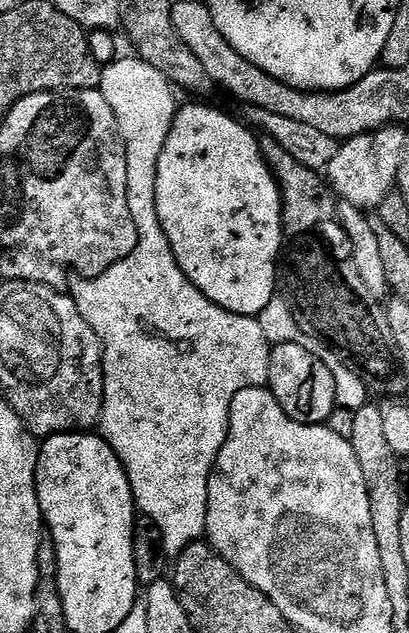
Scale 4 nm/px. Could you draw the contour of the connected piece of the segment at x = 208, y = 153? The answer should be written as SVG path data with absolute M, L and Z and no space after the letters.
M192 102L196 103L190 104L189 107L181 106L179 110L177 110L174 121L172 122L170 133L166 137L166 145L162 145L162 153L158 157L158 169L156 170L156 182L154 184L154 202L156 204L156 208L158 209L158 221L162 225L162 229L166 233L166 237L170 241L170 249L174 253L174 257L178 261L178 265L182 269L182 273L186 273L186 277L189 279L189 281L191 281L193 285L195 285L199 289L199 291L201 291L202 294L204 294L204 296L208 298L208 300L210 300L214 305L218 305L222 309L226 309L230 313L238 313L239 315L250 315L253 317L258 317L261 315L261 313L263 313L263 310L270 305L272 299L278 291L278 260L282 255L282 240L284 237L284 216L282 214L282 204L280 201L280 184L276 182L276 178L273 177L271 169L268 168L268 164L264 161L264 152L260 150L257 136L252 136L251 133L253 134L253 132L249 130L249 128L245 126L245 124L241 122L239 118L237 118L238 120L231 119L231 117L228 116L224 111L215 111L215 109L212 107L203 107L203 105L200 104L203 102Z

